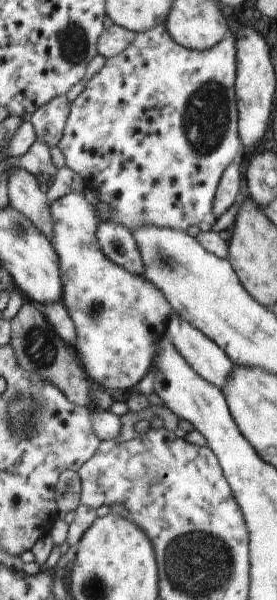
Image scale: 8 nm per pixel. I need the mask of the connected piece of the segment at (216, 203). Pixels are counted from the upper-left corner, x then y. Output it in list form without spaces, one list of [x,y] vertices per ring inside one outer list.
[[[233,160],[223,172],[212,201],[210,220],[221,217],[243,195],[239,190],[241,189],[241,167],[239,164]]]

